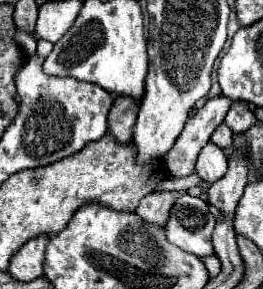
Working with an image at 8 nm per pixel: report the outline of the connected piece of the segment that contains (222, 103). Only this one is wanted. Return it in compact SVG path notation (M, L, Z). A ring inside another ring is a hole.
M226 96L210 98L204 104L204 108L200 108L196 112L196 116L192 116L186 122L186 126L180 132L180 136L176 138L174 146L164 156L164 164L172 176L182 178L182 176L194 174L196 156L210 142L212 132L224 120L230 104L232 104L230 98L226 98Z

